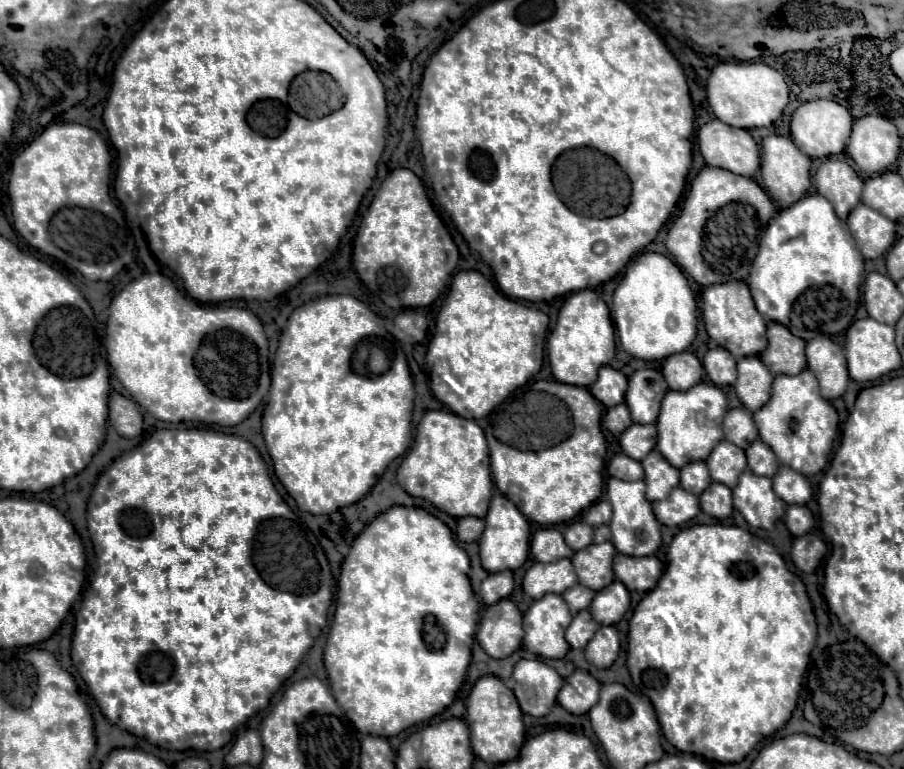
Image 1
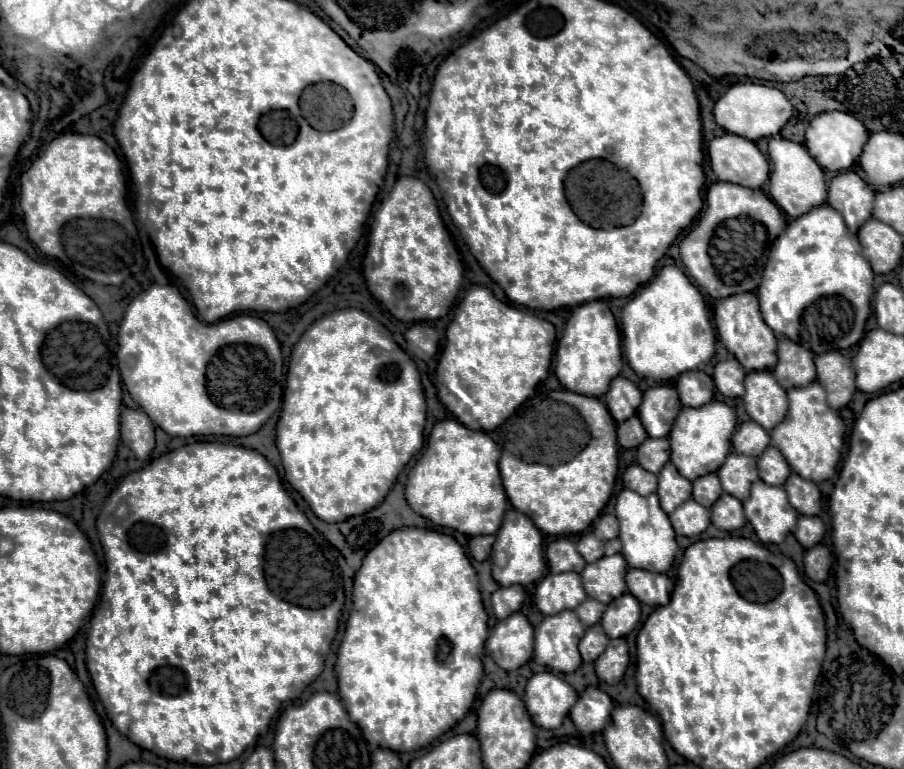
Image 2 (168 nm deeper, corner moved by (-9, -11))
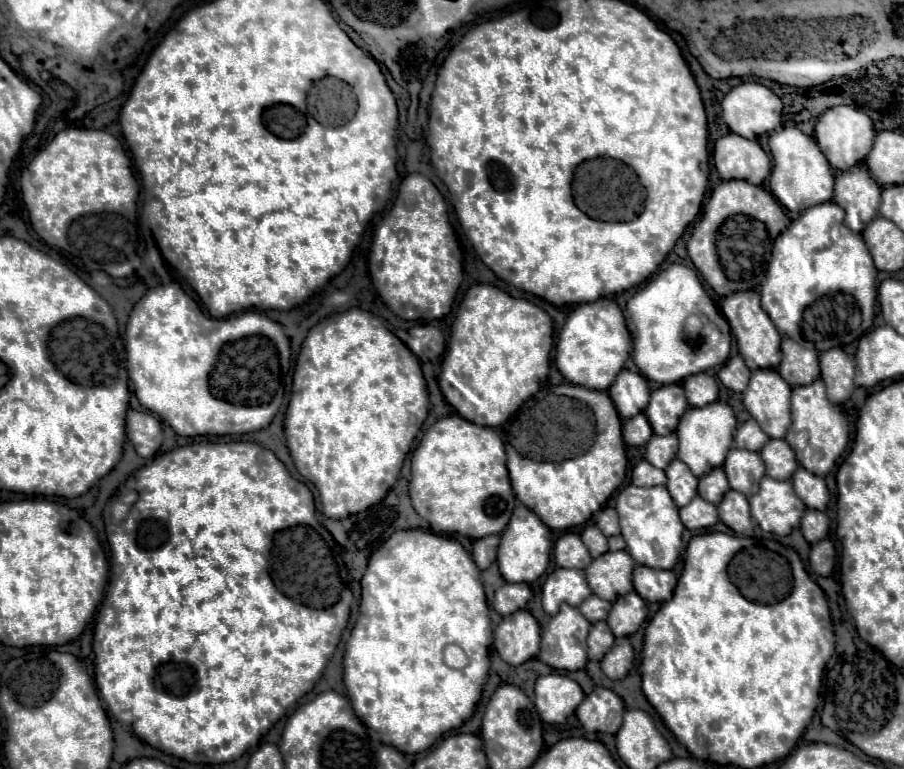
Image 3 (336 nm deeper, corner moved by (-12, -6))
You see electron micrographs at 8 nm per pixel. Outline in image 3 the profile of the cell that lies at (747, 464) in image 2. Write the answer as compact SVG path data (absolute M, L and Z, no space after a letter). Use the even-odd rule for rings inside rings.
M733 447L729 451L723 469L727 473L731 489L741 491L747 497L757 493L759 481L765 475L765 465L763 465L759 453L737 449L737 447Z

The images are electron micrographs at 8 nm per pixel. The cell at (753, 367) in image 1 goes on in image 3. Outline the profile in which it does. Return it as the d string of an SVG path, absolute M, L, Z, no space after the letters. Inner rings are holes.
M757 369L743 395L743 405L769 437L785 437L791 423L791 387L775 369Z

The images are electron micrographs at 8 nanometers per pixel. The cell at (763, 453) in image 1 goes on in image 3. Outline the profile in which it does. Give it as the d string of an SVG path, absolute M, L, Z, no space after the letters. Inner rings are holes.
M769 439L759 455L767 467L767 475L773 479L791 479L797 469L797 459L785 439Z

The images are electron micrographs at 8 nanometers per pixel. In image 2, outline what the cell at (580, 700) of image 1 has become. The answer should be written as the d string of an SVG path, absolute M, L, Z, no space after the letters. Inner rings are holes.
M586 688L570 710L570 718L580 734L594 734L606 726L612 708L614 702L606 692L600 688Z

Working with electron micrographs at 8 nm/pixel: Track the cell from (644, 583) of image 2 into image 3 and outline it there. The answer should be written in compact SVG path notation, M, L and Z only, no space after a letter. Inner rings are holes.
M635 565L633 585L635 585L635 591L645 601L663 603L671 599L673 589L677 585L677 575L673 571L661 571L661 569L645 567L645 565Z

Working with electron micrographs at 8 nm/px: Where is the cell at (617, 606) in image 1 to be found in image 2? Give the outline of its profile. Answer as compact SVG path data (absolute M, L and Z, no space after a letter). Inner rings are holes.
M624 592L618 600L608 604L600 622L610 638L622 638L640 622L640 602L630 592Z

